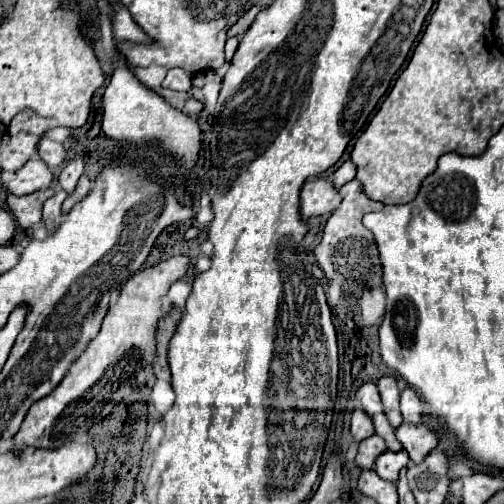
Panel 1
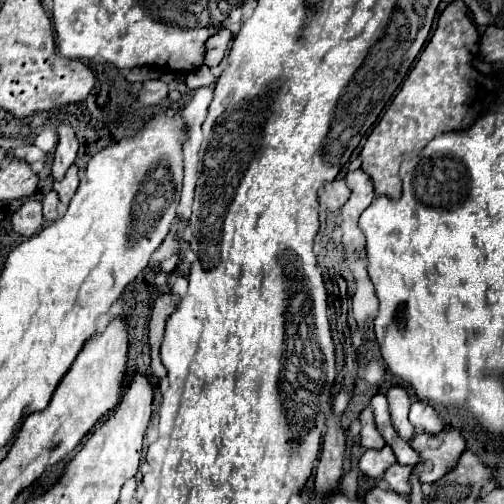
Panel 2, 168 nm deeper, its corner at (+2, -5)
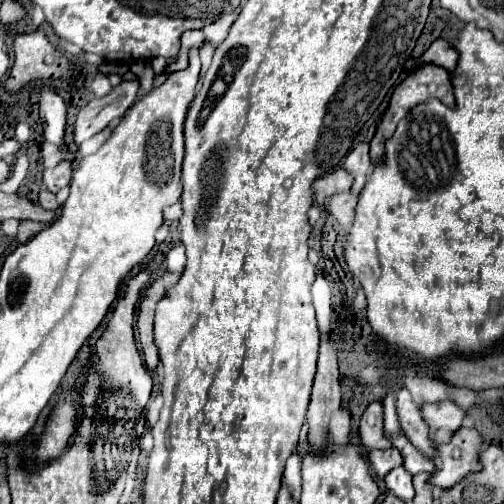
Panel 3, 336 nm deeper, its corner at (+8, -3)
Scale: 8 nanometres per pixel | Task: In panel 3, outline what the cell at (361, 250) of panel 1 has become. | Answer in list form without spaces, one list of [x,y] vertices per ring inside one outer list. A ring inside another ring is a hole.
[[[360,143],[354,151],[348,153],[348,157],[344,159],[344,169],[354,177],[352,195],[358,197],[366,185],[370,171],[372,171],[372,163],[368,157],[368,145],[366,143]]]

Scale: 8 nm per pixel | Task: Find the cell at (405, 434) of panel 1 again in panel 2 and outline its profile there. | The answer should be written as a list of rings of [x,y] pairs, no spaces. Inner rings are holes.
[[[448,429],[434,435],[416,435],[410,443],[418,455],[420,463],[414,467],[414,473],[420,475],[422,483],[434,483],[446,471],[454,469],[454,463],[458,463],[458,455],[466,449],[466,439],[460,429]]]

